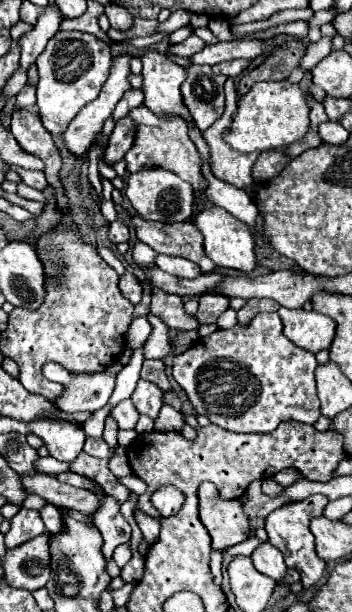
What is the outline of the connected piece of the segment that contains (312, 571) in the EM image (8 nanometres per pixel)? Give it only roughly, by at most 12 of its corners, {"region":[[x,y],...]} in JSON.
{"region":[[322,494],[288,502],[268,514],[268,542],[300,570],[302,586],[324,578],[314,550],[312,518],[322,516]]}

